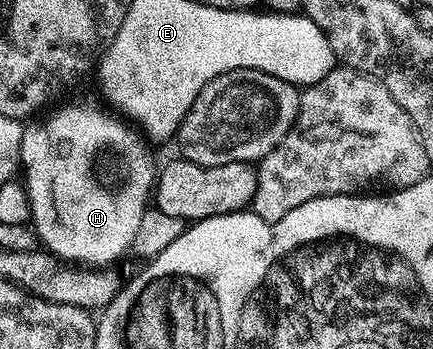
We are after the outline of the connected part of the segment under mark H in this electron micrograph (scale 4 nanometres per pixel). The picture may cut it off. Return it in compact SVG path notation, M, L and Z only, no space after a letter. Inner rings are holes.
M64 106L61 110L53 112L49 118L44 118L41 122L33 121L24 126L24 135L20 141L20 166L22 167L22 178L28 181L28 194L26 190L26 206L32 209L31 225L36 231L39 245L43 247L49 255L57 259L65 258L65 263L81 262L84 268L108 268L111 262L116 262L125 253L132 249L132 241L138 232L138 224L142 221L142 216L150 208L150 199L154 194L154 187L158 177L158 162L152 159L152 150L147 146L145 135L141 133L135 125L127 126L120 118L115 118L112 114L107 114L104 110L99 110L96 106Z

